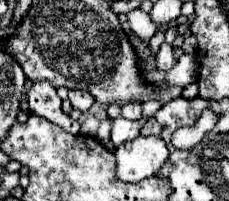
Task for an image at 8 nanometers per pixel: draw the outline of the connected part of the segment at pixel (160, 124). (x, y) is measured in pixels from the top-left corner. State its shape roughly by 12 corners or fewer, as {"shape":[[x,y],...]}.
{"shape":[[176,97],[142,127],[168,141],[176,127],[194,125],[206,101]]}

